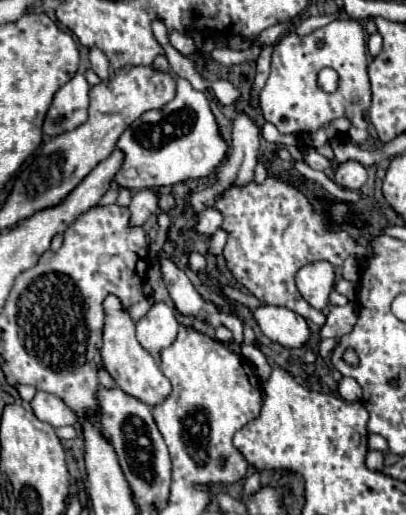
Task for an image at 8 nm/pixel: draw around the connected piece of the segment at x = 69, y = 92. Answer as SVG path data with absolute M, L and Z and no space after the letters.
M77 73L69 83L65 83L47 111L43 133L45 135L61 135L65 131L73 131L87 119L89 109L89 83L81 73Z

